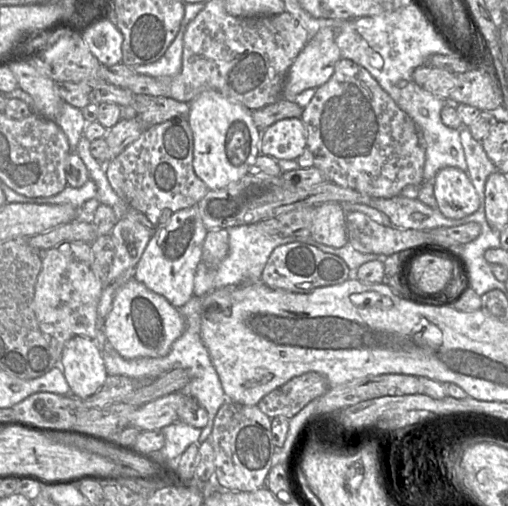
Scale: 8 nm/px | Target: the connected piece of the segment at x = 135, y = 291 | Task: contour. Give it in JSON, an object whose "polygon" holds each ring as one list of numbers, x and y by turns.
{"polygon":[[134,277,118,290,111,310,103,321,103,333,107,341,126,359,165,356,184,330,185,321,179,309]]}

